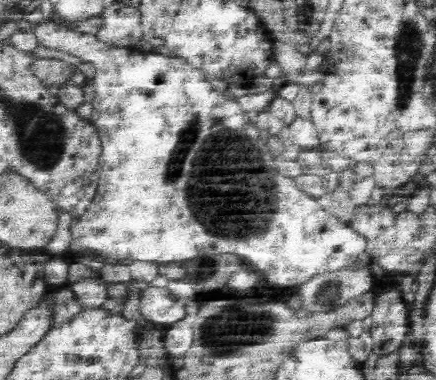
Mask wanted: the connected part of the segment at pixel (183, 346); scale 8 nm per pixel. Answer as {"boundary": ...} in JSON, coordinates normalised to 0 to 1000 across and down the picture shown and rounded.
{"boundary":[[[429,826],[399,855],[374,863],[374,905],[383,942],[413,942],[429,932],[443,903],[443,850],[447,832]]]}

